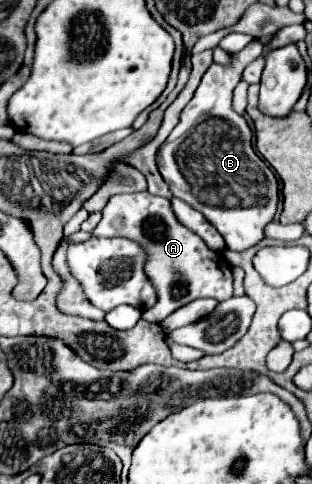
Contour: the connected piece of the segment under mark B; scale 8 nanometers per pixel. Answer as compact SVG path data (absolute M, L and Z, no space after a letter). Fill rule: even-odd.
M255 39L251 41L243 51L233 53L233 63L231 65L219 65L213 63L207 73L201 79L201 85L197 87L193 99L185 105L181 111L181 119L177 127L171 131L167 141L159 147L157 151L157 167L163 179L167 181L173 197L183 199L189 203L193 209L203 213L203 217L221 233L221 237L227 243L229 251L245 251L253 245L257 245L261 239L265 239L265 227L273 221L277 213L277 203L279 203L279 183L271 167L255 153L253 149L253 133L245 121L245 117L237 115L231 107L231 93L235 85L241 81L243 69L255 61L263 53L263 45ZM209 119L221 119L213 123L231 123L231 125L203 125L211 123Z

